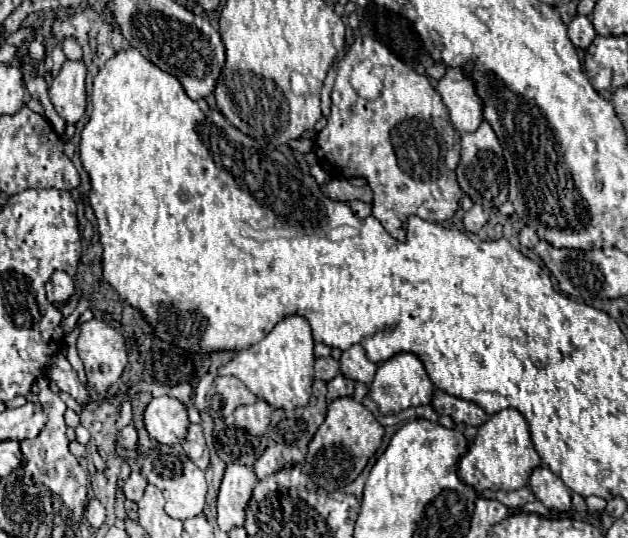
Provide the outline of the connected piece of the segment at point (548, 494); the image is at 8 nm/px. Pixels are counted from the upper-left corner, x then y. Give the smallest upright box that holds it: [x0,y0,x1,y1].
[531,466,571,512]

